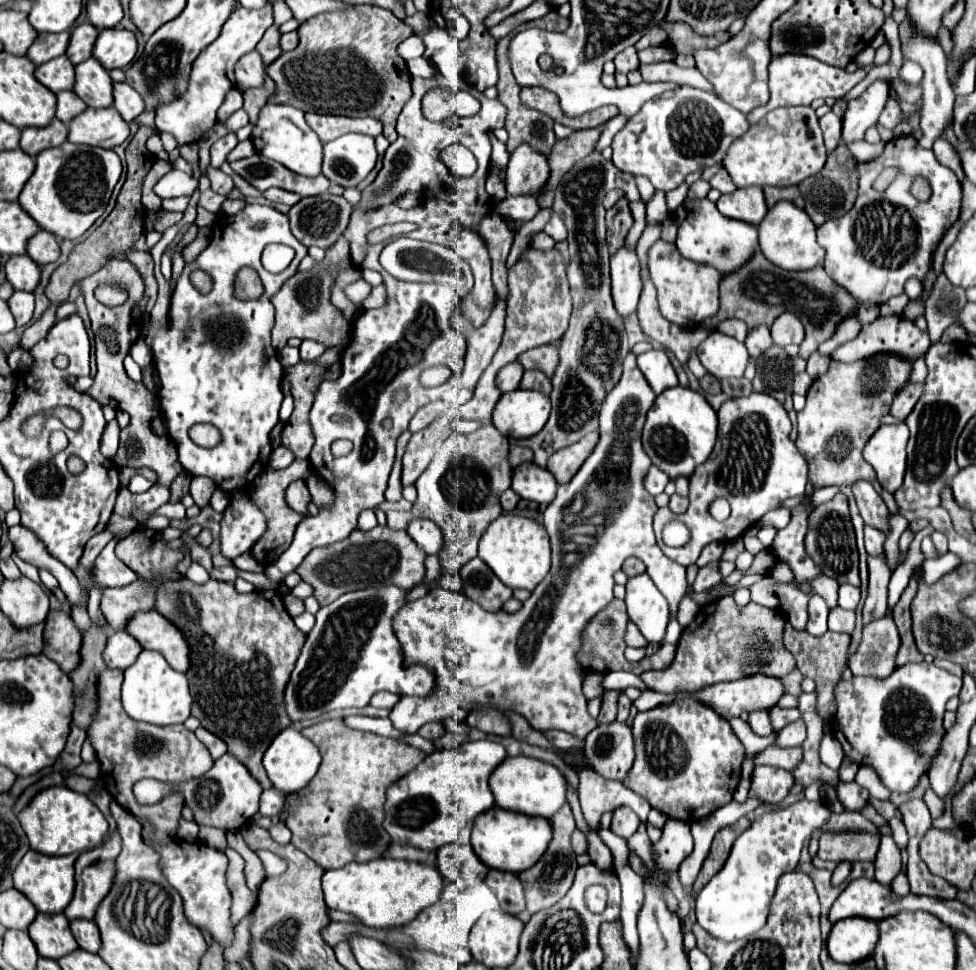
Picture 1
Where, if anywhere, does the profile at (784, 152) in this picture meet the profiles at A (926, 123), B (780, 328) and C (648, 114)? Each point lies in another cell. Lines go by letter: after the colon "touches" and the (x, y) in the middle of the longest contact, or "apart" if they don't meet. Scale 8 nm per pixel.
A: apart
B: apart
C: touches (733, 141)

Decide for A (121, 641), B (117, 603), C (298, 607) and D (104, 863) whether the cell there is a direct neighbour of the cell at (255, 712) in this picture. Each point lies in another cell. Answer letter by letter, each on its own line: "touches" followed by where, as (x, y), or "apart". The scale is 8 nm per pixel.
A: apart
B: touches (154, 596)
C: touches (285, 609)
D: apart

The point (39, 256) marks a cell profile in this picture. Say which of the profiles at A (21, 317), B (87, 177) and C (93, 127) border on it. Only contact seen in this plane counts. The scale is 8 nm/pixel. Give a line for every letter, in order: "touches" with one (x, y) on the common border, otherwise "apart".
A: apart
B: touches (51, 232)
C: apart

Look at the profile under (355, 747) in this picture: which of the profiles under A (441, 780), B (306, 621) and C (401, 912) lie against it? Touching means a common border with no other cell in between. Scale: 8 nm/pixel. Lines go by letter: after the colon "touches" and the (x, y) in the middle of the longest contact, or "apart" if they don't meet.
A: touches (385, 797)
B: apart
C: touches (352, 862)

